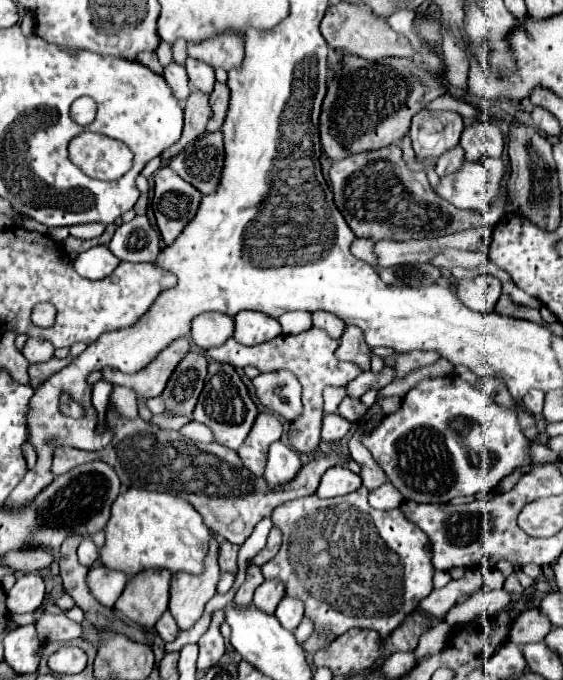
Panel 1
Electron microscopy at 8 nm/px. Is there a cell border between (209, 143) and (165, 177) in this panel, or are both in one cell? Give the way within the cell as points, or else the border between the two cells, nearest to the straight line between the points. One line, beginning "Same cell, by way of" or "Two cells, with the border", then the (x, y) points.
Two cells, with the border (167, 163), (171, 169), (177, 172), (179, 177), (191, 183), (204, 196)

